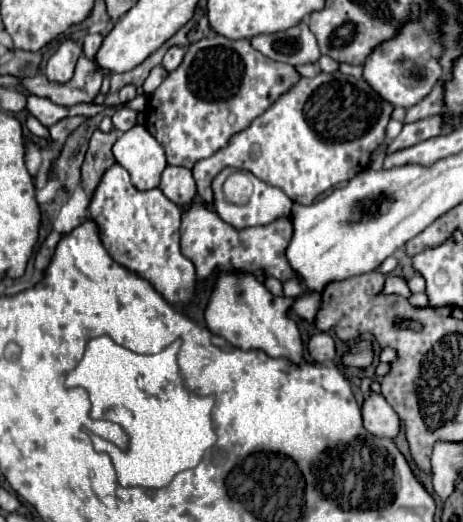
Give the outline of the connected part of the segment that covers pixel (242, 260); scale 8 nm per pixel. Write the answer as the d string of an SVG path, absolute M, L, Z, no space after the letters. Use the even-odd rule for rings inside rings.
M192 204L182 214L180 236L182 236L180 240L182 252L194 262L198 280L204 280L210 274L228 270L228 268L242 270L242 272L254 272L260 282L264 282L262 272L268 272L280 282L296 276L284 256L284 250L292 238L292 222L288 218L280 218L268 226L236 230L230 224L226 224L214 210L206 208L204 204Z

